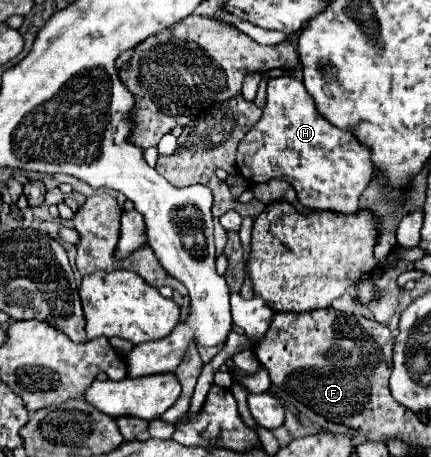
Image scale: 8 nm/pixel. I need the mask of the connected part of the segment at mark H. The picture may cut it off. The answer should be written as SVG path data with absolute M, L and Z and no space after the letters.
M294 76L268 80L266 106L262 110L262 118L248 130L238 146L238 172L250 184L270 180L288 182L306 208L356 212L360 194L376 174L372 150L360 144L352 132L340 130L324 120L316 104L312 104L312 96L308 96L302 80Z

